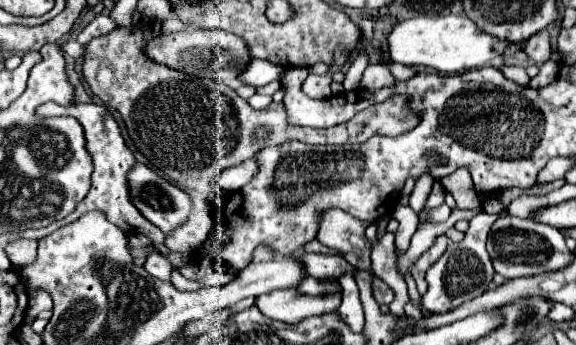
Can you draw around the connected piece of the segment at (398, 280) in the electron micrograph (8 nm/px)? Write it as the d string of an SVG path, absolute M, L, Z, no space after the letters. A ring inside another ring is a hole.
M386 233L378 243L372 245L372 271L378 271L378 277L394 289L396 297L390 303L390 311L402 319L405 315L404 303L408 301L408 291L404 277L396 269L394 233Z

